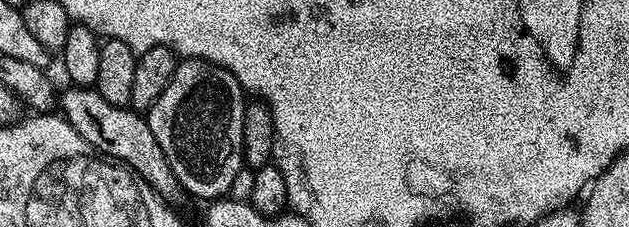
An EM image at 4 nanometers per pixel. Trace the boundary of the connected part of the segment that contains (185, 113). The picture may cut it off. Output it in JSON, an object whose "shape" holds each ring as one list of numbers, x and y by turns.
{"shape":[[184,58,176,66,165,93,157,97,145,118,186,194,214,201,230,192,233,177,245,166,241,137,244,106,244,89,231,71,206,59]]}

